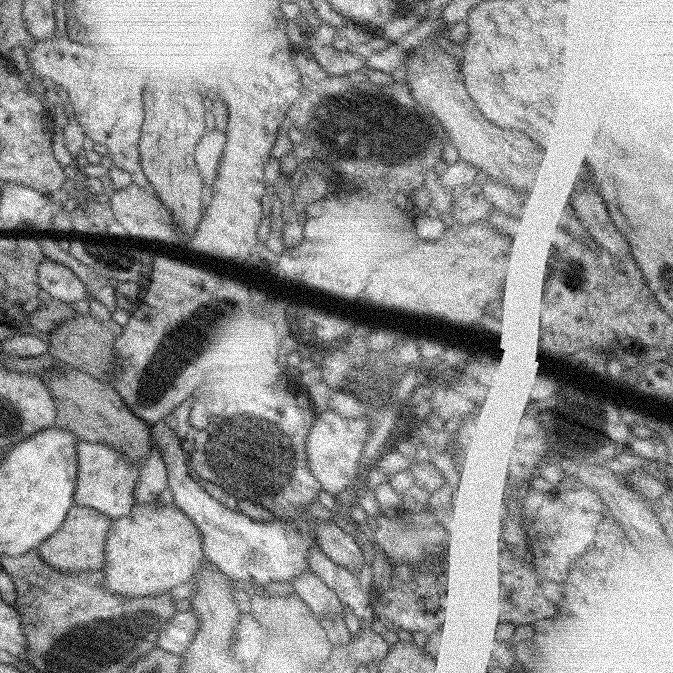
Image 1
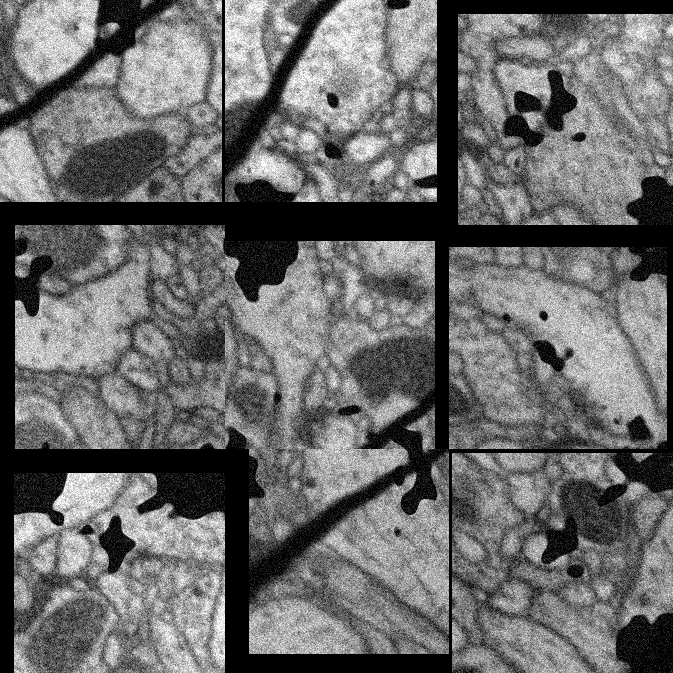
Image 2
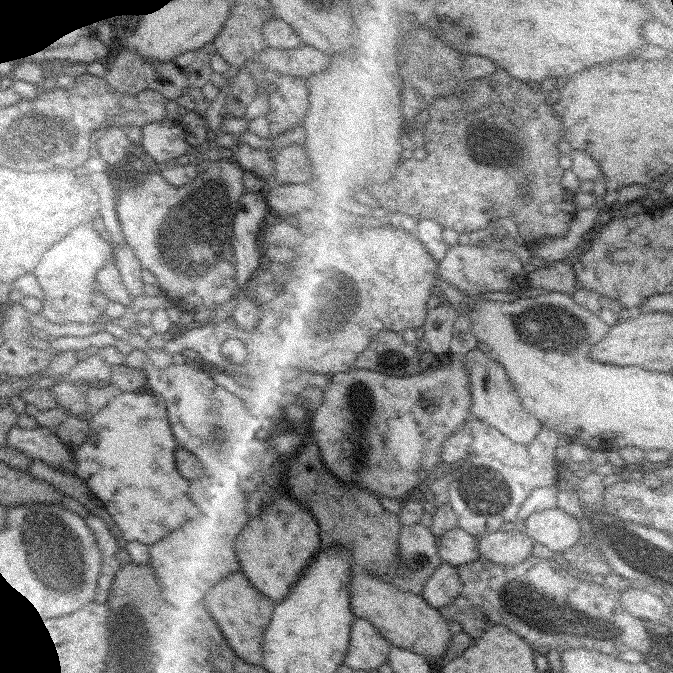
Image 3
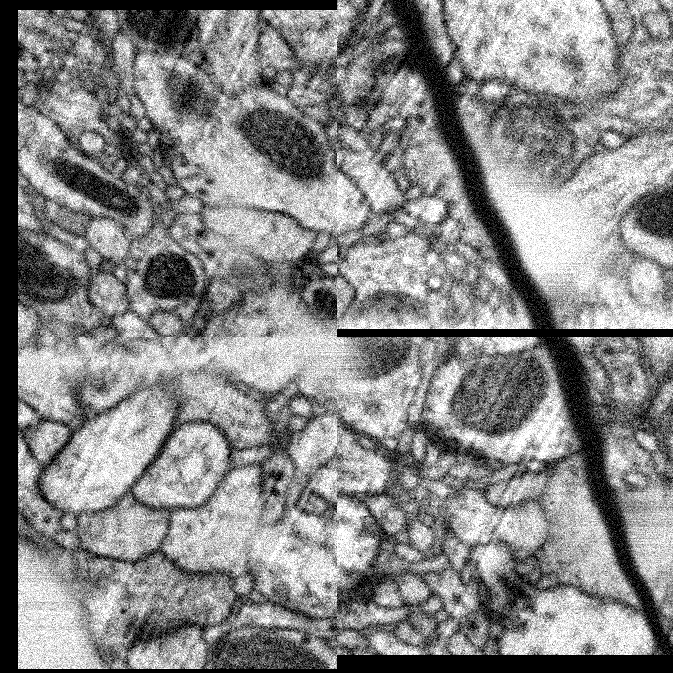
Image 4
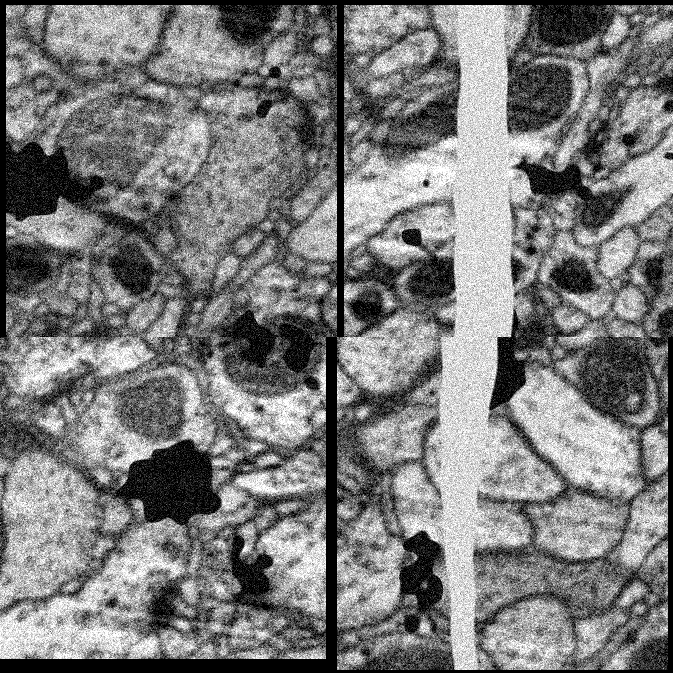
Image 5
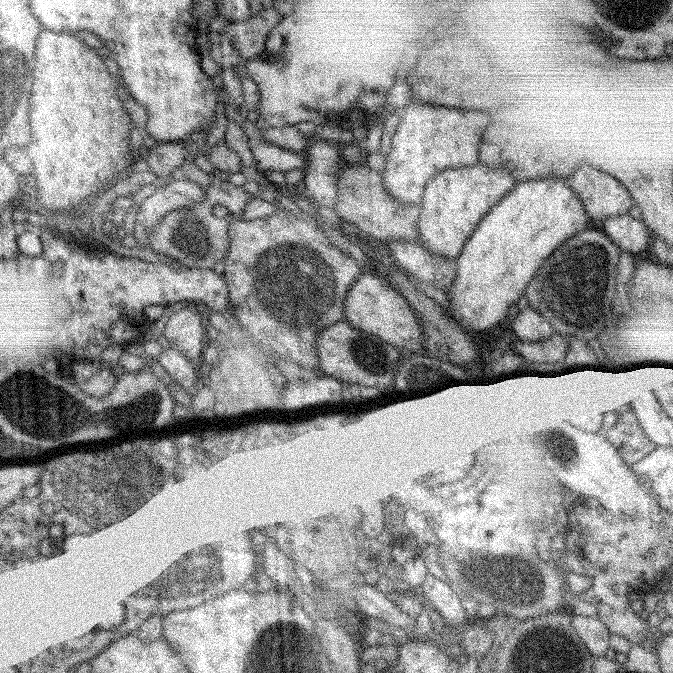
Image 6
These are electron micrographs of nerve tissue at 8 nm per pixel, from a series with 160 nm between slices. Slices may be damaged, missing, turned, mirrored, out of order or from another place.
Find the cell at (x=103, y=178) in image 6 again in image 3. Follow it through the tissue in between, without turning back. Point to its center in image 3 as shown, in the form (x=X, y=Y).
(x=13, y=218)

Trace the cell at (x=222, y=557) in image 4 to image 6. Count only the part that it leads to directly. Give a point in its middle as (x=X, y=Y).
(x=429, y=138)

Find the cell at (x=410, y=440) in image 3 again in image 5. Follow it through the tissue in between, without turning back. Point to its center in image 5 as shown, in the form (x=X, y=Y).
(x=383, y=353)

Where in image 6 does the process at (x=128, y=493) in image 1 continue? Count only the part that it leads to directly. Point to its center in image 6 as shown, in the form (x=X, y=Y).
(x=451, y=204)

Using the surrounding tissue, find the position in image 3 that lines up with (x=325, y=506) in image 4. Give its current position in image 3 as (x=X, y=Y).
(x=179, y=443)

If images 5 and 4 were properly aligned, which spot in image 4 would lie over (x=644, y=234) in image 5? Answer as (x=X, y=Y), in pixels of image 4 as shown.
(x=88, y=237)

